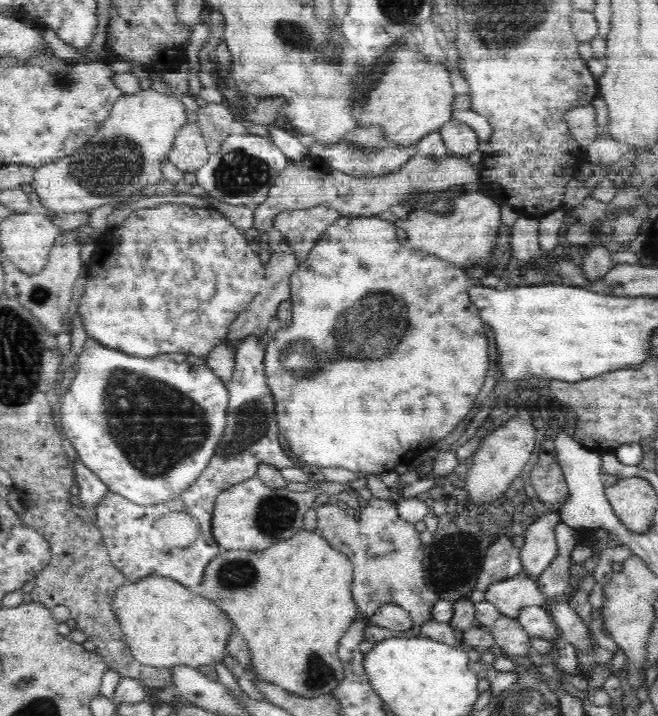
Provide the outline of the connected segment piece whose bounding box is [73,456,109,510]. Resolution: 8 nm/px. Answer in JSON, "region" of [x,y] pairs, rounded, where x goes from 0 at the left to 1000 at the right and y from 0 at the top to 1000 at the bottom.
{"region":[[[119,641],[111,647],[114,659],[114,675],[119,677],[120,690],[116,698],[128,712],[140,712],[152,704],[152,698],[158,696],[166,684],[161,677],[143,662],[125,644]]]}

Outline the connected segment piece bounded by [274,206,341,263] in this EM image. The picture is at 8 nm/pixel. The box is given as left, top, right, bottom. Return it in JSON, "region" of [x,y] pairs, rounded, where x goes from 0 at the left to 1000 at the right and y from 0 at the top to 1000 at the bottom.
{"region":[[[474,288],[465,293],[432,293],[416,304],[416,316],[444,345],[454,367],[468,362],[480,335],[518,299],[498,288]]]}

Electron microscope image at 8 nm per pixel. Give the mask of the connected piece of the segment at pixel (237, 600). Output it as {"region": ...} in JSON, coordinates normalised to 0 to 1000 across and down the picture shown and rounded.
{"region":[[[450,743],[444,751],[416,758],[401,770],[334,771],[313,792],[307,813],[287,820],[295,830],[321,837],[353,863],[356,876],[375,897],[381,941],[419,955],[459,975],[502,971],[523,950],[521,926],[512,912],[517,892],[536,870],[543,849],[535,835],[536,788],[526,774],[511,770],[491,747]]]}

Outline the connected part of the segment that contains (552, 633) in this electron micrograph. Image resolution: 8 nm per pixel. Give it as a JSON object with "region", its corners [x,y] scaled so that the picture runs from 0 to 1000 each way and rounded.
{"region":[[[821,845],[793,848],[784,863],[807,892],[815,890],[834,895],[845,892],[845,870],[827,848]]]}

